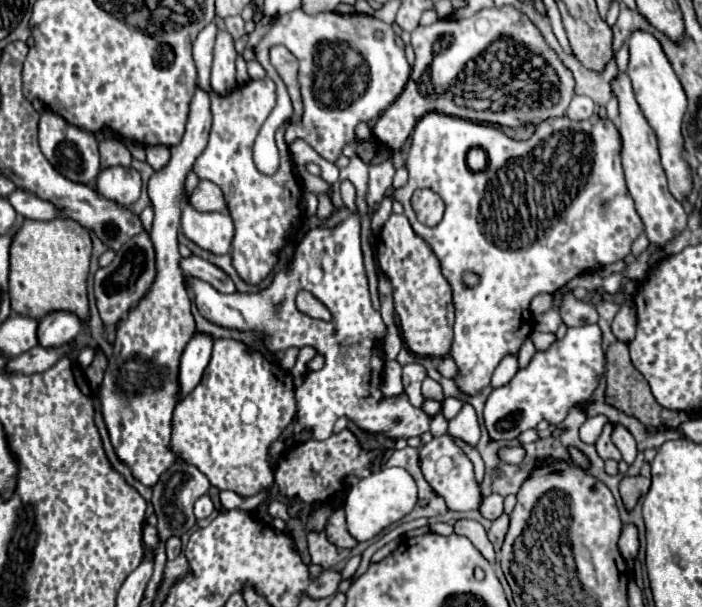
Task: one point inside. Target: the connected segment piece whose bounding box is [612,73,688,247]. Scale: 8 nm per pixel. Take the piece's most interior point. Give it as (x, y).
(663, 218)

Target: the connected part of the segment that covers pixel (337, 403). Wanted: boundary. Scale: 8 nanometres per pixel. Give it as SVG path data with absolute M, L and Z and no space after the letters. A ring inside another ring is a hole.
M358 213L340 221L334 229L316 227L306 231L294 249L290 265L272 277L268 289L258 293L236 291L232 295L220 295L220 291L206 285L206 281L192 277L190 291L194 293L196 307L204 319L226 329L252 331L256 337L262 337L270 353L310 345L324 357L324 367L306 375L304 383L295 389L298 425L310 431L312 439L328 439L338 417L346 417L368 435L384 435L390 439L420 437L428 431L430 417L422 409L412 407L406 393L386 397L380 391L384 369L382 339L388 327L370 301L368 277L360 249ZM302 289L316 295L330 309L330 321L314 319L298 311L294 299Z

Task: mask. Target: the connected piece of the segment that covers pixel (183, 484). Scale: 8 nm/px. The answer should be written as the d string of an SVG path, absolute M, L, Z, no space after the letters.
M176 461L170 469L166 469L166 473L162 473L158 483L152 487L152 505L158 517L156 529L160 541L168 541L170 537L182 537L186 531L194 527L196 517L192 513L192 505L200 495L208 493L208 489L210 481L206 479L206 475L200 473L194 465L188 465L184 461Z

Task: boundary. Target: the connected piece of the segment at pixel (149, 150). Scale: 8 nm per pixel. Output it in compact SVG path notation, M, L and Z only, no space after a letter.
M150 145L146 147L146 163L152 165L152 169L160 169L170 159L170 149L166 145Z

